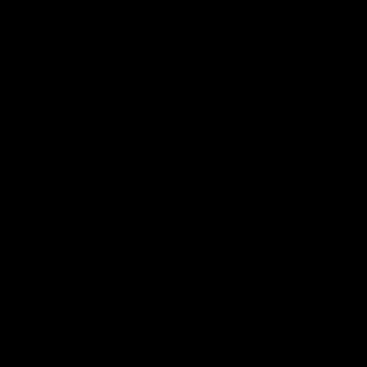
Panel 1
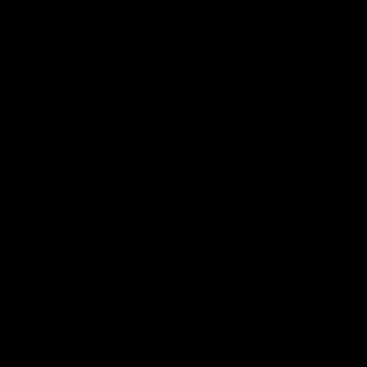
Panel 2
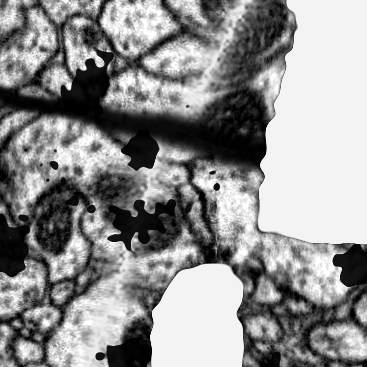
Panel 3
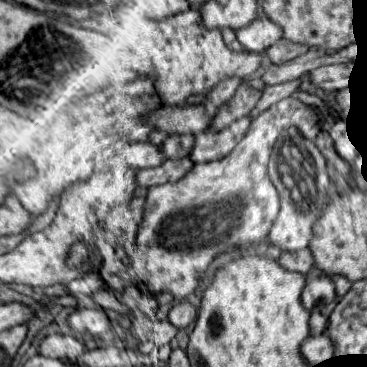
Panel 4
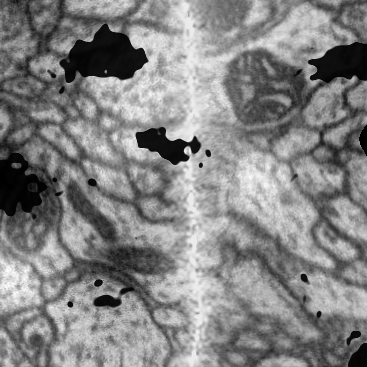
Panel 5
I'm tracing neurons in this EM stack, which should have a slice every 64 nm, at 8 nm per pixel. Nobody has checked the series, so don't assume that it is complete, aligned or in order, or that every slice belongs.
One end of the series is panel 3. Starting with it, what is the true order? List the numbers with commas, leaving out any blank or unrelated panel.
3, 4, 5

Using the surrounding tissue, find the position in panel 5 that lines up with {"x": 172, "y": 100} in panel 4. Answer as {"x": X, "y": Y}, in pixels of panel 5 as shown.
{"x": 144, "y": 122}

